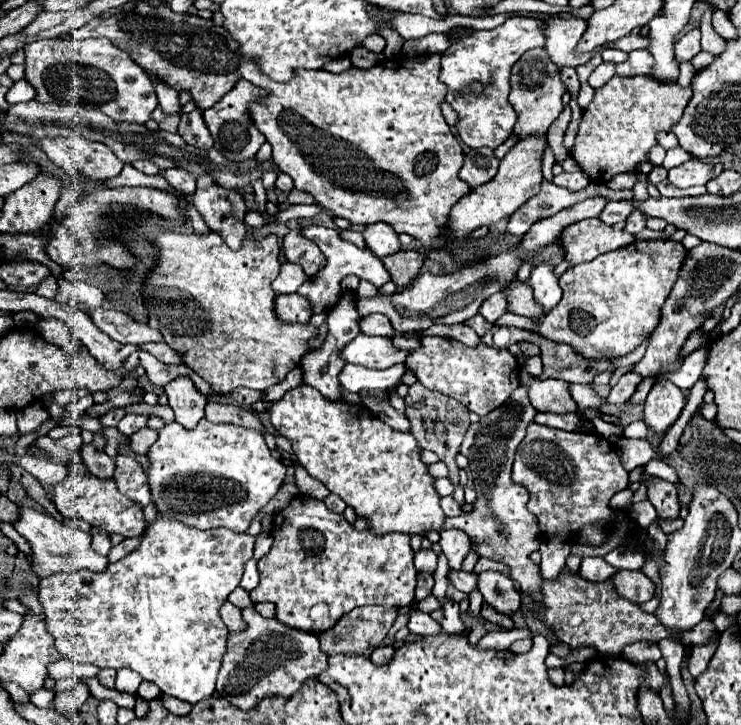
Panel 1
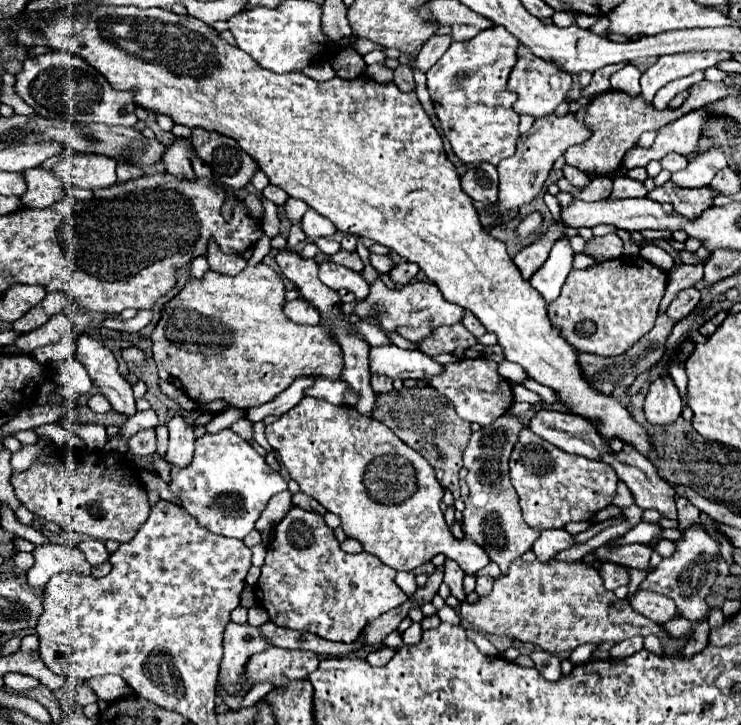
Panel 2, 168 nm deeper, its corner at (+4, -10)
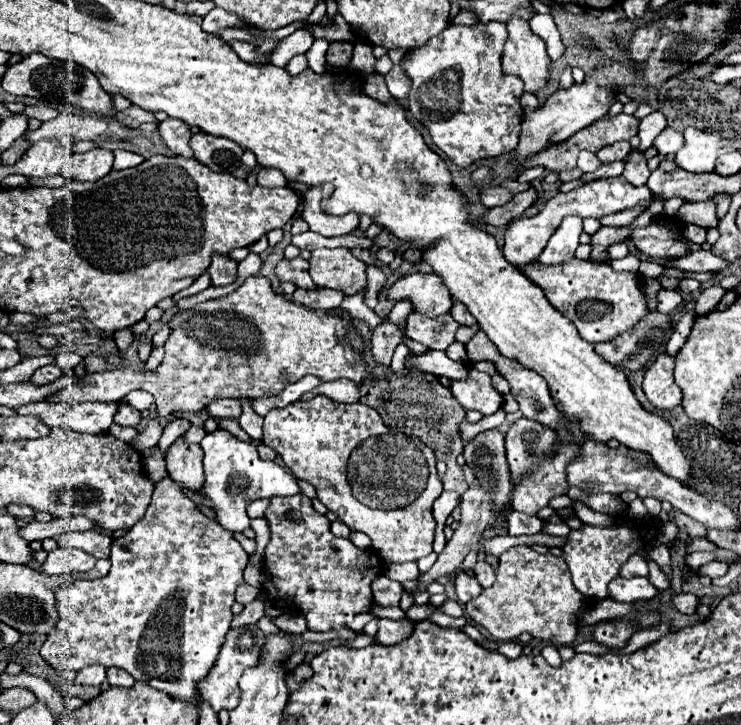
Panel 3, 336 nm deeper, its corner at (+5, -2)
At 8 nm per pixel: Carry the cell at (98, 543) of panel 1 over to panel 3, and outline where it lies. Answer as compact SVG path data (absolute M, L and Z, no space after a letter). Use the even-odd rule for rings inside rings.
M88 530L88 532L68 532L68 534L60 534L54 538L58 546L72 546L72 548L80 548L88 554L92 554L94 558L108 558L110 556L110 546L112 546L112 538L102 532L102 530Z

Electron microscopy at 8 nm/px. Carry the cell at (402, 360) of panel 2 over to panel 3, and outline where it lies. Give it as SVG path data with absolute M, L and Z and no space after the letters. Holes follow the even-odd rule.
M430 350L422 356L420 354L408 356L406 368L430 372L434 376L444 376L448 380L466 380L468 378L468 368L462 362L454 362L444 352L438 352L438 350Z

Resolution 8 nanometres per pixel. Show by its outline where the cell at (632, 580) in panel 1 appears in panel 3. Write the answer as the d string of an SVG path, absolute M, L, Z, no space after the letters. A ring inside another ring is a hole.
M680 594L674 598L674 606L682 612L682 614L696 614L698 608L698 598L694 594Z

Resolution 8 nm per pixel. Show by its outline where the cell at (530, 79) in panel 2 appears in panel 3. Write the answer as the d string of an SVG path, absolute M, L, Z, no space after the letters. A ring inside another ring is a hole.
M510 16L510 20L506 20L506 30L508 40L502 52L502 70L520 76L528 92L540 90L548 82L552 64L544 40L540 40L520 16Z

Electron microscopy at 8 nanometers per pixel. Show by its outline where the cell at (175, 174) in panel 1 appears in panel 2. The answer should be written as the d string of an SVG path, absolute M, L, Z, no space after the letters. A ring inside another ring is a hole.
M177 140L175 144L171 144L167 148L167 152L163 154L163 164L167 174L179 178L179 180L193 180L195 174L191 170L191 142L189 140Z

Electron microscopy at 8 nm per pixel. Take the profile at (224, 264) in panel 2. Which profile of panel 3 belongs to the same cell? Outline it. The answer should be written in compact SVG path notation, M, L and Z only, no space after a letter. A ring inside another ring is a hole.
M214 254L214 256L212 256L212 264L210 264L210 268L208 268L212 286L232 284L232 282L236 280L236 272L238 272L238 264L236 264L232 258L220 256L220 254Z

